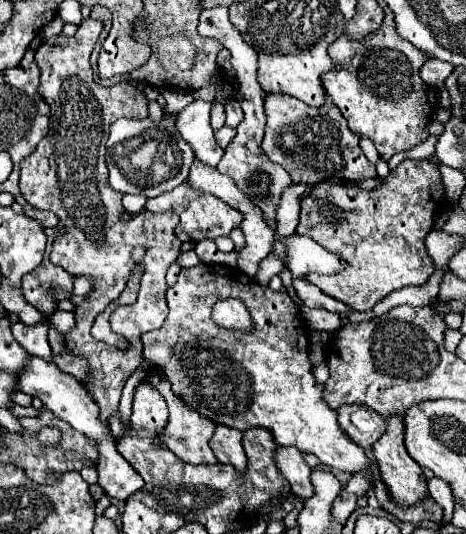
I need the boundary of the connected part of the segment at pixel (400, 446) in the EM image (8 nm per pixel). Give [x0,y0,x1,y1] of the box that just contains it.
[372,415,428,507]

